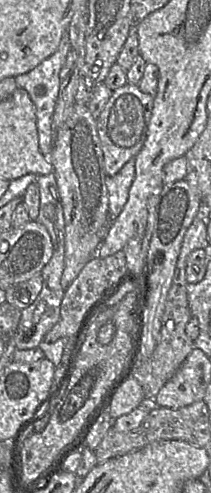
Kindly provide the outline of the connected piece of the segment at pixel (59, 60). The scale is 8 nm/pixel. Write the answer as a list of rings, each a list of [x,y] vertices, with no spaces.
[[[64,34],[56,52],[29,72],[16,76],[18,88],[26,90],[35,105],[39,149],[48,156],[53,147],[53,113],[60,89],[60,71],[66,62],[70,42]]]

